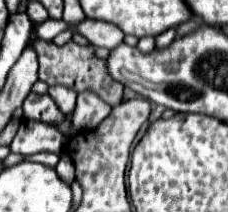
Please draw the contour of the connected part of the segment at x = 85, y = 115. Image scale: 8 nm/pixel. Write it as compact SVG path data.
M85 91L85 93L77 95L77 105L75 105L71 123L79 133L93 131L109 115L111 115L111 107L105 101L101 101L95 93Z

